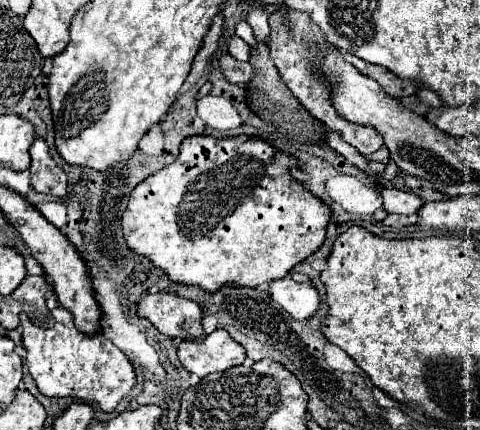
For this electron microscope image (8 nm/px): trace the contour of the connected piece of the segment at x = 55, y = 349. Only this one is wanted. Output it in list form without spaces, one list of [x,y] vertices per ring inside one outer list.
[[[56,306],[52,310],[52,316],[54,326],[44,330],[40,326],[34,326],[26,314],[20,314],[22,344],[28,352],[26,366],[38,390],[44,396],[76,398],[80,402],[96,404],[104,412],[112,412],[136,382],[136,374],[130,360],[102,334],[80,334],[74,326],[72,314],[66,308]]]

